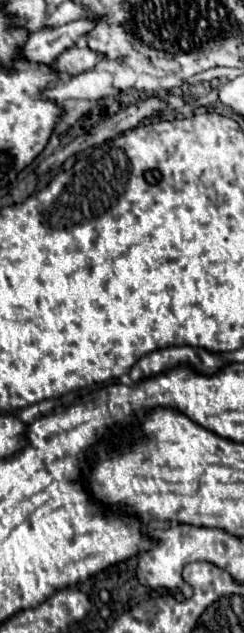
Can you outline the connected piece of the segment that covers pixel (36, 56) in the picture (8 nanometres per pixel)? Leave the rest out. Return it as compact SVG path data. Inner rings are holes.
M73 20L59 28L41 28L37 32L31 32L19 50L21 58L33 64L51 64L63 50L71 48L75 40L83 38L91 26L93 22Z

